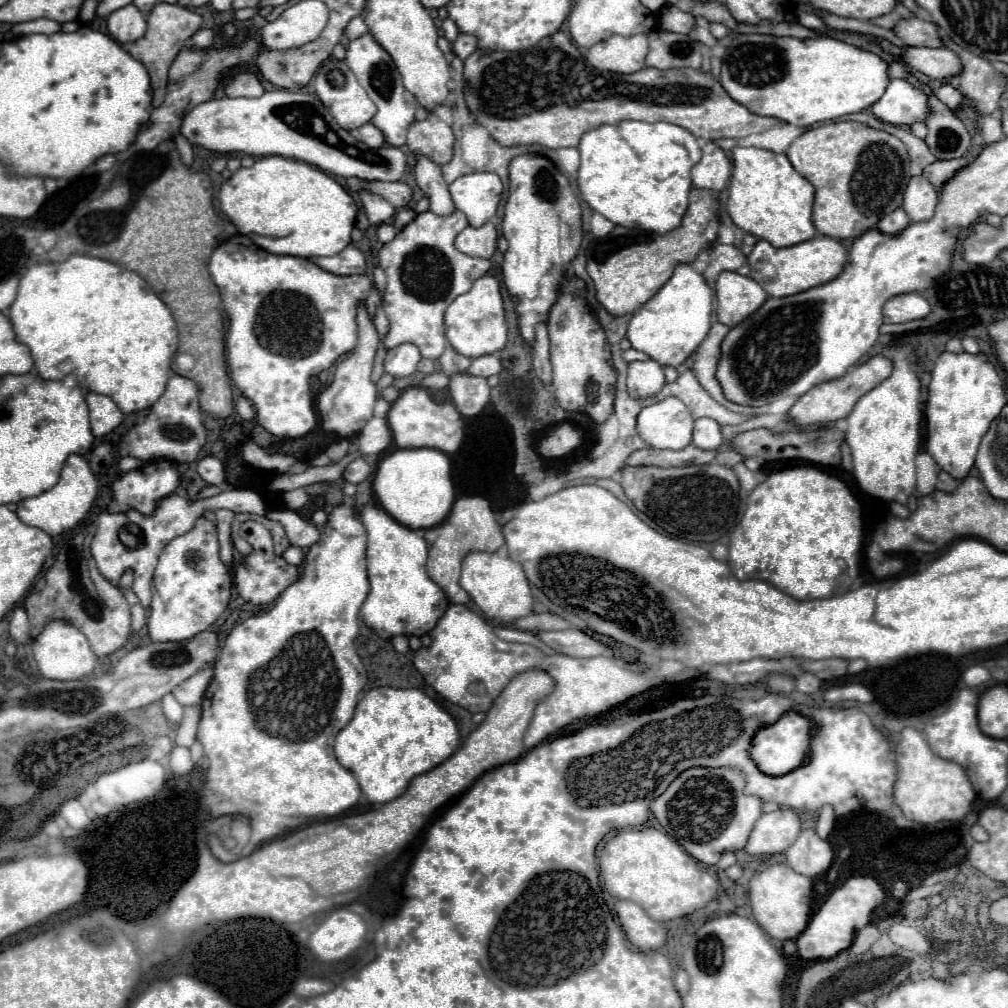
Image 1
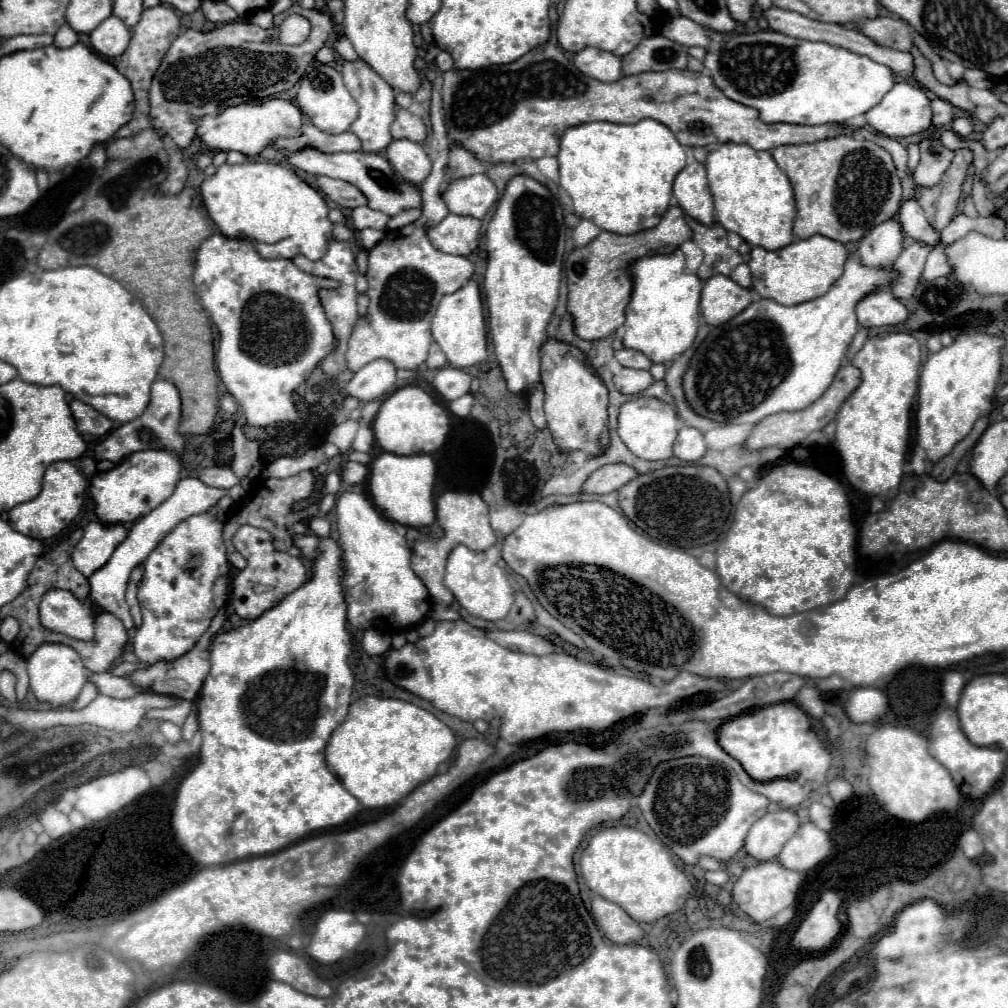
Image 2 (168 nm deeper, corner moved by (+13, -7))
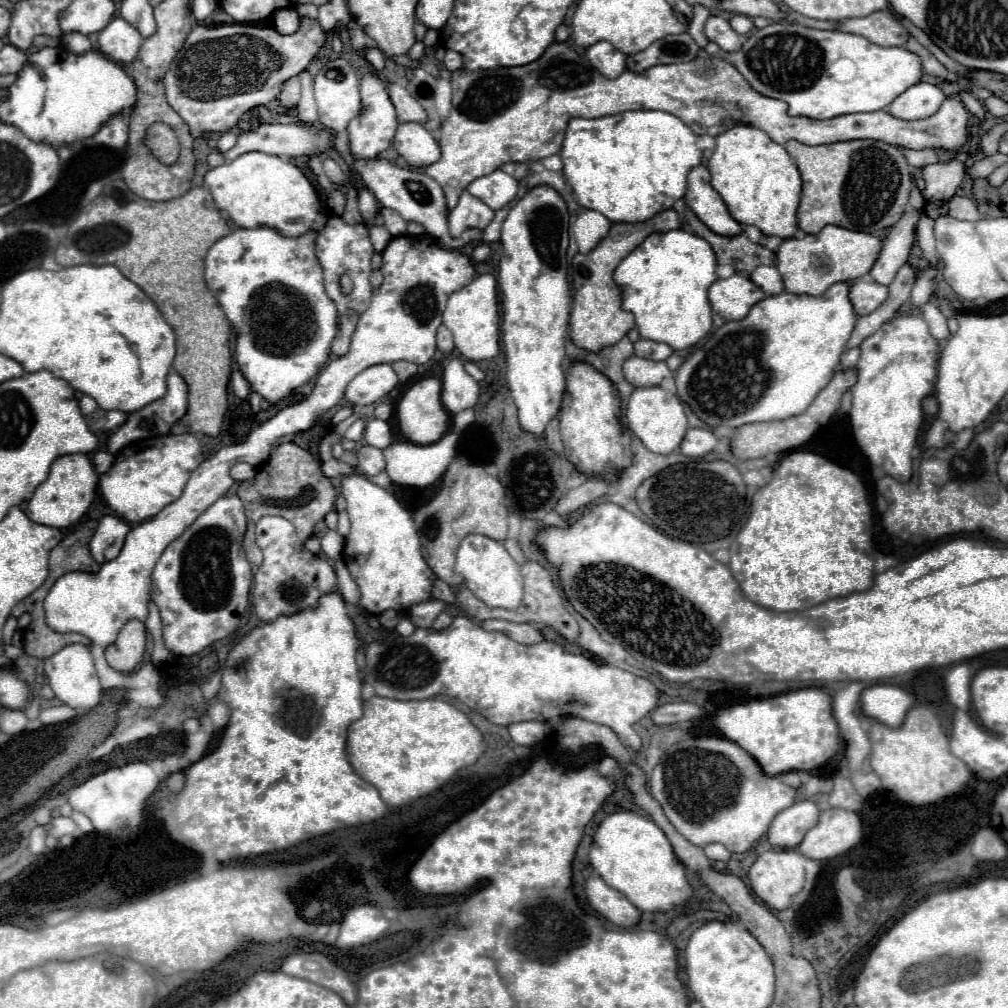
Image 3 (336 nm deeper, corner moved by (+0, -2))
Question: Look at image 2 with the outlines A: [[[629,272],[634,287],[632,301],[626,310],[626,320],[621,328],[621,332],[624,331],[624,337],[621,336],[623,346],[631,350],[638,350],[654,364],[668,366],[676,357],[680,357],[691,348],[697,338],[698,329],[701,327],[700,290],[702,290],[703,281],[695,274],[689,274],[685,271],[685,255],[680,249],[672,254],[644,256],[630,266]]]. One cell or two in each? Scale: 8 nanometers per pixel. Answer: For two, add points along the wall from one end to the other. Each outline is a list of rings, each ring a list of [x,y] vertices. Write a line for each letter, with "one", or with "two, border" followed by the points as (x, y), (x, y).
A: one

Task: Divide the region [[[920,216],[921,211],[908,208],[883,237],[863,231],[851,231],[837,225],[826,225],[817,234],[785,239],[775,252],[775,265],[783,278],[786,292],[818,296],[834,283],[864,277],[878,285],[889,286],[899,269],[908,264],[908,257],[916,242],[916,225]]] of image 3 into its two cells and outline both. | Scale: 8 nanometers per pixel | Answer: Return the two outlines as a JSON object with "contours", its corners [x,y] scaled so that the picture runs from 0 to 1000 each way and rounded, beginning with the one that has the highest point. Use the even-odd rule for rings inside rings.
{"contours":[[[[901,206],[889,223],[876,233],[876,246],[860,274],[863,278],[882,284],[892,267],[901,262],[901,255],[909,240],[909,223],[913,214],[914,209]]],[[[819,223],[811,232],[779,237],[769,250],[769,263],[777,276],[780,290],[812,294],[827,281],[860,275],[872,255],[874,246],[874,233]]]]}

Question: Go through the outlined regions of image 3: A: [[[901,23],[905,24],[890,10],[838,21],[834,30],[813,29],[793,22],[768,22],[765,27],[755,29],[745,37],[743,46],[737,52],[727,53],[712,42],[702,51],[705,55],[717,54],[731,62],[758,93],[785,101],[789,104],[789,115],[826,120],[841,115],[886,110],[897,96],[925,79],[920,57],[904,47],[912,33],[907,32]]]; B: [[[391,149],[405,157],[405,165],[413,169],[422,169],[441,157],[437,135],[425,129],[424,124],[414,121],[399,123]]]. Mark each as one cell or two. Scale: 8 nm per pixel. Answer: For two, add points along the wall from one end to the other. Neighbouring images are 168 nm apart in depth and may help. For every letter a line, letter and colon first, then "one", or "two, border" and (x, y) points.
A: two, border (834, 30), (860, 34), (874, 44), (881, 46), (903, 46)
B: one

